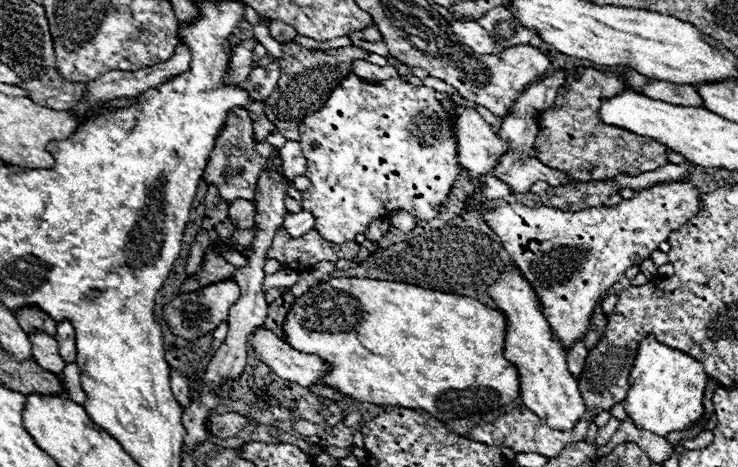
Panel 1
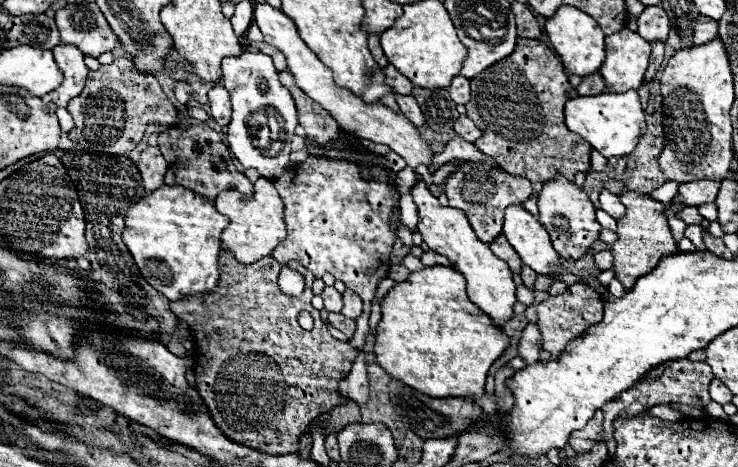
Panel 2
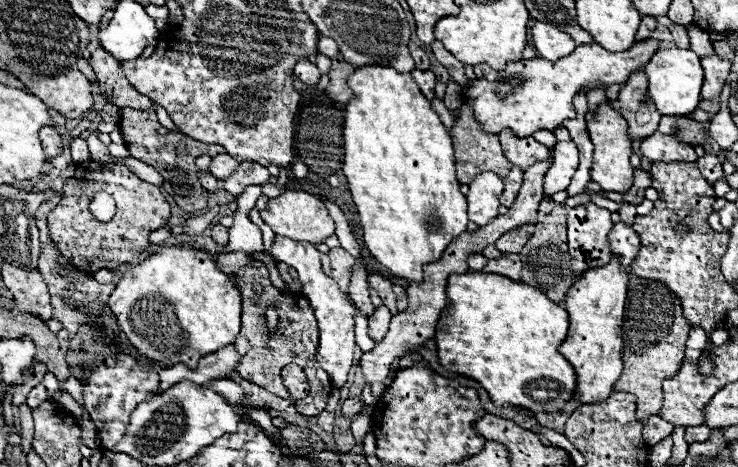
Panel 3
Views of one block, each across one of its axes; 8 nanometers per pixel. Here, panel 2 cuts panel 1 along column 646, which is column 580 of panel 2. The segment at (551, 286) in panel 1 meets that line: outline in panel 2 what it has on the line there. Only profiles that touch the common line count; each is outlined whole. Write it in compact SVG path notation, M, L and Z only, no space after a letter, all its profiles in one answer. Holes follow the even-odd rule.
M564 176L552 178L552 182L544 182L542 190L538 192L538 210L544 228L548 230L554 250L564 260L578 260L590 252L590 244L600 238L602 226L596 222L596 208L592 206L588 194L578 188L572 180Z

